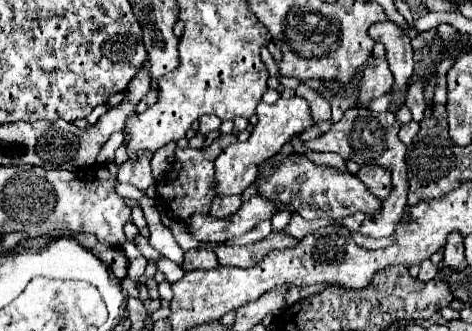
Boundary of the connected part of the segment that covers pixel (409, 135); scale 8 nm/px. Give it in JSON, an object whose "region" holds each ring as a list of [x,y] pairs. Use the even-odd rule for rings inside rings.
{"region":[[[410,121],[410,123],[406,123],[406,125],[402,125],[402,127],[400,127],[400,131],[398,131],[398,139],[400,139],[402,143],[410,145],[416,133],[418,133],[418,123]]]}

